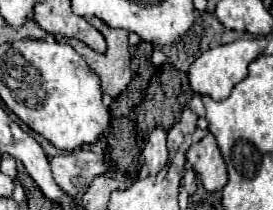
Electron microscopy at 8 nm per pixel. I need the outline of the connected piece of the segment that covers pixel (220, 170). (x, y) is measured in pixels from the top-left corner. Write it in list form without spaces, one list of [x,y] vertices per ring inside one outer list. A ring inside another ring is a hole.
[[[207,133],[199,143],[193,143],[187,149],[185,157],[187,157],[187,163],[193,167],[193,171],[197,173],[197,179],[201,181],[205,191],[215,193],[225,187],[227,167],[221,159],[217,141],[215,137],[211,137],[211,133]]]

